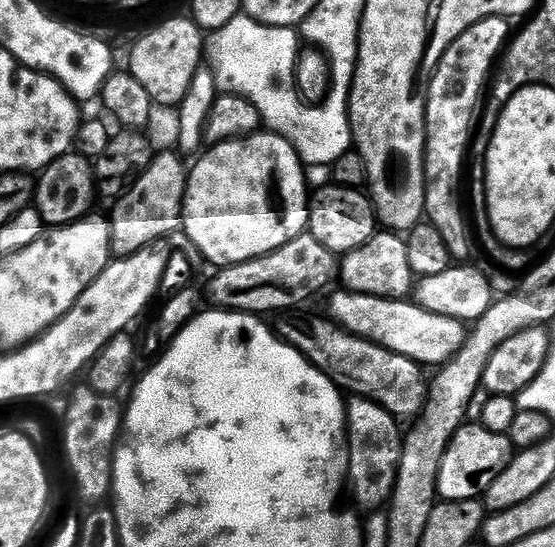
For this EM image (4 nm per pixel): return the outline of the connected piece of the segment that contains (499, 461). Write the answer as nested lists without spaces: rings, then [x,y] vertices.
[[[464,423],[456,430],[441,458],[438,495],[443,500],[479,500],[511,464],[513,445],[510,435],[490,432],[482,423]]]

